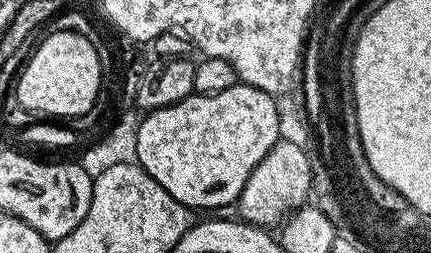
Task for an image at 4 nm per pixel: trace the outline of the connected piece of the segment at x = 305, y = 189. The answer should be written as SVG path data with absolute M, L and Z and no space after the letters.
M279 140L276 146L260 160L258 167L246 179L246 187L240 193L239 216L249 225L261 227L279 226L289 215L296 212L309 199L308 192L313 192L312 162L309 152L302 146Z

